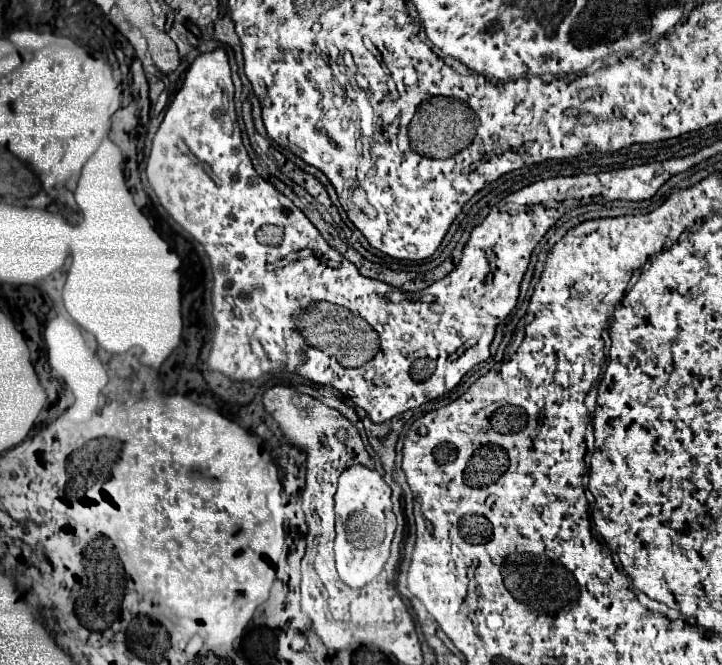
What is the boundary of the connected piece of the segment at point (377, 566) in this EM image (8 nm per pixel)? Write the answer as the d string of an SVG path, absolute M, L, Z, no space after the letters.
M353 465L341 473L339 489L335 493L335 521L337 573L345 585L349 585L351 589L361 589L383 571L395 533L391 489L375 469Z

